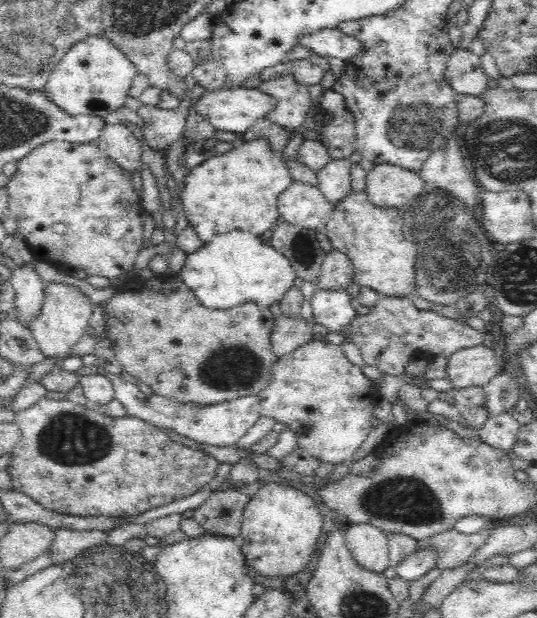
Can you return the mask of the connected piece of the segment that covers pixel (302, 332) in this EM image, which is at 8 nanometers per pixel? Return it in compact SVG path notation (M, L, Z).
M281 314L276 318L270 340L273 353L277 358L289 355L298 347L309 343L313 339L312 327L299 317L289 317Z

